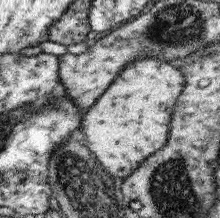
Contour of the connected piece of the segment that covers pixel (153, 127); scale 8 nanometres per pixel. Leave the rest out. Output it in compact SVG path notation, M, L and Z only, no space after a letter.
M138 60L127 63L115 77L108 89L96 100L94 106L87 108L80 120L81 128L77 136L95 159L113 176L124 178L158 148L164 146L170 131L170 114L174 102L179 98L185 86L183 75L166 62L160 60Z

